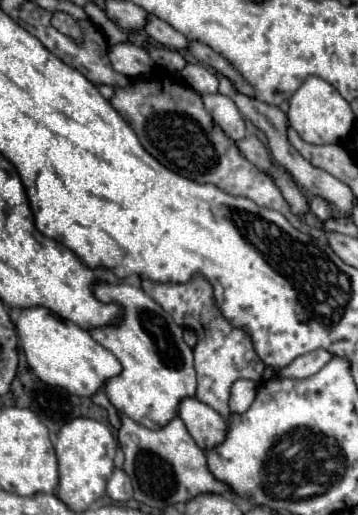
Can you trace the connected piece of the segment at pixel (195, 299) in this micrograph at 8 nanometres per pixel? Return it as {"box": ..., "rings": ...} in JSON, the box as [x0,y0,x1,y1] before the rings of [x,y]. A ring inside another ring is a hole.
{"box":[142,277,264,417],"rings":[[[194,277],[190,283],[178,283],[178,285],[160,285],[152,281],[142,281],[142,289],[154,301],[158,301],[162,309],[168,311],[180,327],[188,327],[196,331],[196,335],[200,337],[198,345],[194,347],[194,367],[198,375],[196,397],[202,403],[210,405],[214,411],[218,411],[222,417],[228,417],[230,415],[228,397],[230,397],[232,383],[236,379],[256,379],[256,381],[262,379],[264,363],[254,353],[250,335],[244,333],[242,329],[232,327],[220,315],[212,297],[212,287],[202,277]]]}

